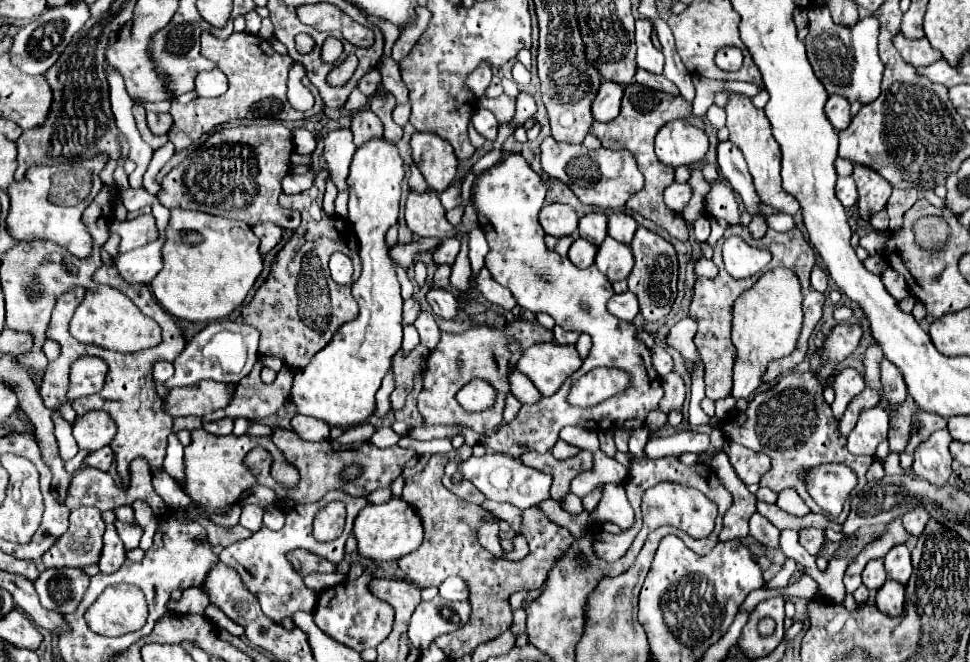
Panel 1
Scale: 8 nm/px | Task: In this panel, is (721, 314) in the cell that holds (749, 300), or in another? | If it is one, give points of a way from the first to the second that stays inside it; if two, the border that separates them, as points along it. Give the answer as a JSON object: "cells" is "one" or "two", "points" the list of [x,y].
{"cells":"two","points":[[732,393],[732,369],[736,358],[736,348],[731,336],[732,307],[734,306],[734,301],[745,290],[748,290],[755,284],[761,274]]}

